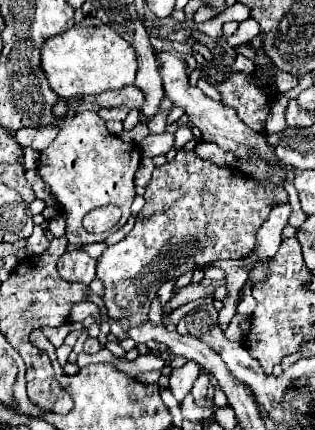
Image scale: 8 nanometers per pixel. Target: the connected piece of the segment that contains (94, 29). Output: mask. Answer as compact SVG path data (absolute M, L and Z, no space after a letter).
M87 16L67 32L45 40L41 48L41 66L49 84L61 98L97 96L107 90L119 90L135 84L137 56L133 46L99 18Z

